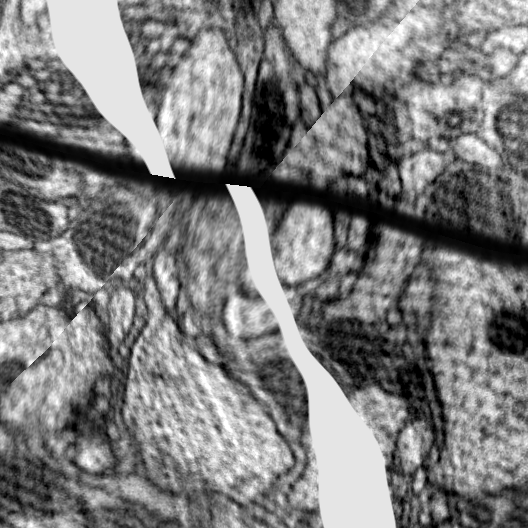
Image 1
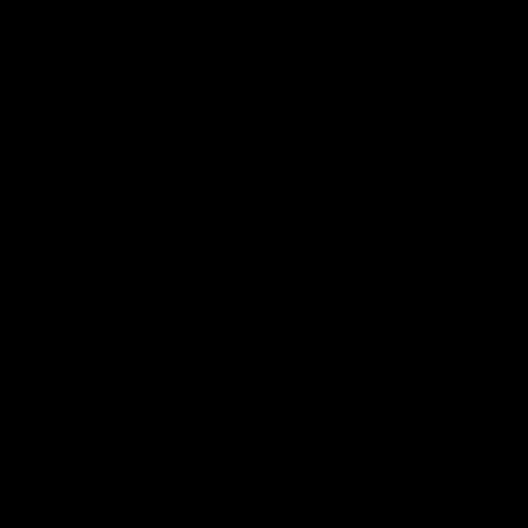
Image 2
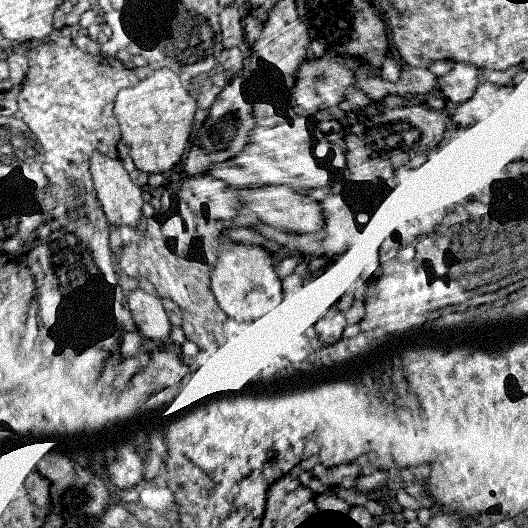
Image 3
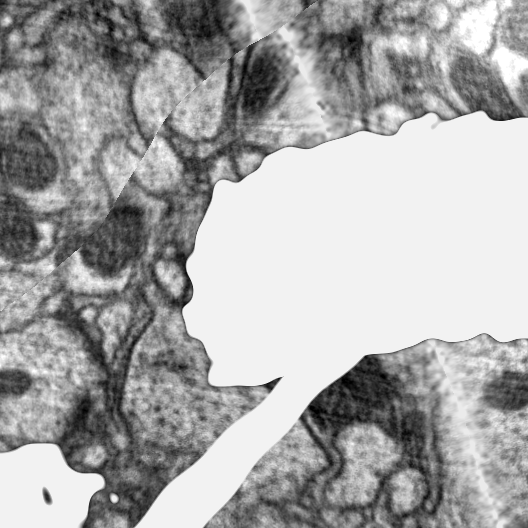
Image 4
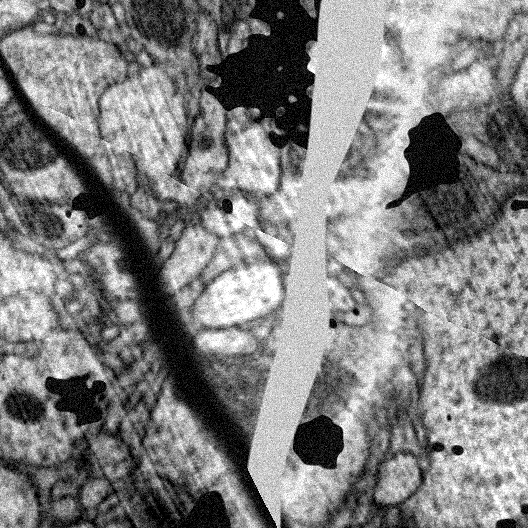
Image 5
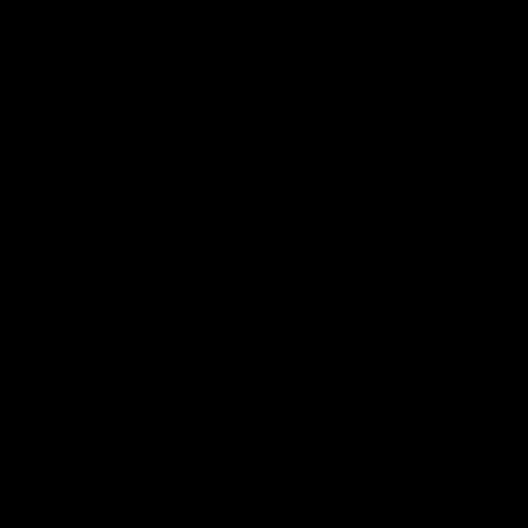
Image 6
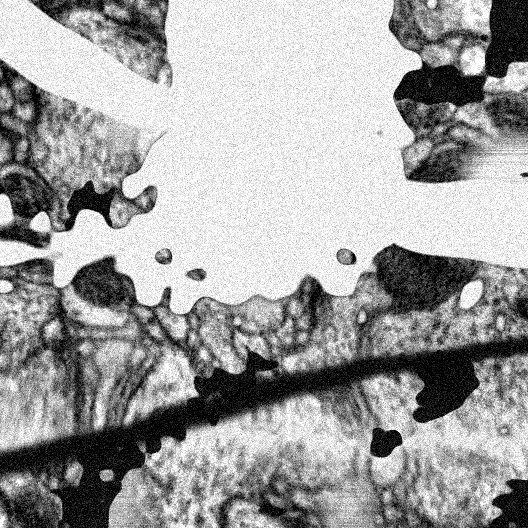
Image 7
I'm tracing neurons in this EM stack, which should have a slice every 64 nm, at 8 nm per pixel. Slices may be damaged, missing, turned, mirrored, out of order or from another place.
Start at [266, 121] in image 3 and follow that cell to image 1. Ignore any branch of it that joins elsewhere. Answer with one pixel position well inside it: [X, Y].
[311, 110]

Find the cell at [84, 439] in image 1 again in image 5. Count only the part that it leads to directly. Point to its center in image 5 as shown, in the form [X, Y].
[94, 493]

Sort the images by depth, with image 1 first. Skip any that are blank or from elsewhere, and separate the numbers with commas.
1, 4, 7, 3, 5

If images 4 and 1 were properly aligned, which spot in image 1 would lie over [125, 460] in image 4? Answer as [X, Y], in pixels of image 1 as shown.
[127, 473]

